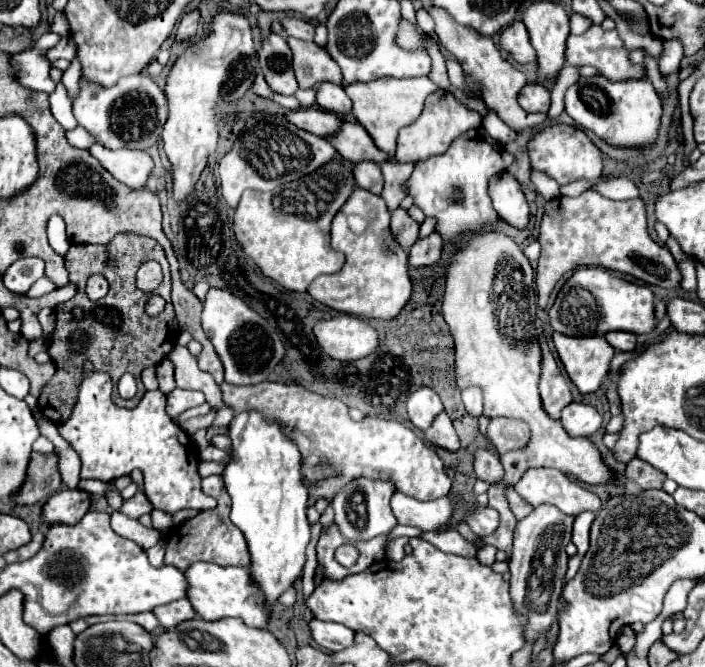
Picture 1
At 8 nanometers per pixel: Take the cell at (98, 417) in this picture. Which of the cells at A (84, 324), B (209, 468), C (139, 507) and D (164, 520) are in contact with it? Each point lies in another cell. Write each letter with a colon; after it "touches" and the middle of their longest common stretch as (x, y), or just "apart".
A: touches (80, 384)
B: touches (198, 469)
C: touches (148, 500)
D: touches (163, 511)

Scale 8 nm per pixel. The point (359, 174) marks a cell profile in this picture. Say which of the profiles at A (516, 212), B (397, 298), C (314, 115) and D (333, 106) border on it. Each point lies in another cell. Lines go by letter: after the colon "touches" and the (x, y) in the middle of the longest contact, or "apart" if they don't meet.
A: apart
B: touches (367, 190)
C: apart
D: apart

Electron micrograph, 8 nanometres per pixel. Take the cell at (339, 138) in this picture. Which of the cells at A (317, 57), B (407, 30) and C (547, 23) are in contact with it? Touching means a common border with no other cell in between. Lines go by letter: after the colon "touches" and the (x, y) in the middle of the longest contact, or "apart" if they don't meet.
A: apart
B: apart
C: apart

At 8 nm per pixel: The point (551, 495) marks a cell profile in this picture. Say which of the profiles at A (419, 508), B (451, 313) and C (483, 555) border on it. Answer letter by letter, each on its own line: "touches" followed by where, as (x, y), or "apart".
A: apart
B: touches (556, 469)
C: apart

